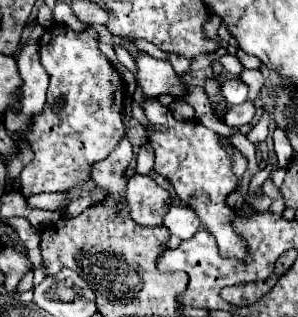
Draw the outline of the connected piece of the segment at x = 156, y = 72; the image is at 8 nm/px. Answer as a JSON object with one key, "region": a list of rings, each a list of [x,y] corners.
{"region":[[[149,54],[137,56],[137,84],[151,98],[159,94],[171,94],[173,98],[183,100],[187,96],[187,84],[177,78],[169,62],[155,60]]]}

